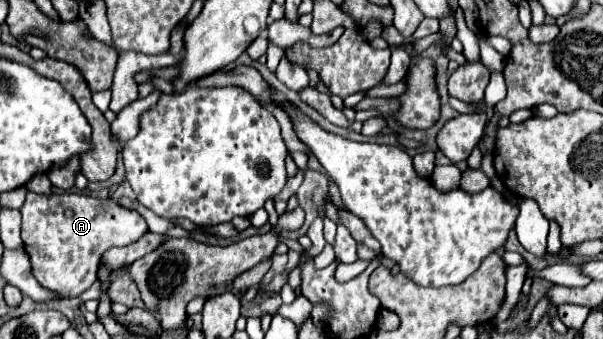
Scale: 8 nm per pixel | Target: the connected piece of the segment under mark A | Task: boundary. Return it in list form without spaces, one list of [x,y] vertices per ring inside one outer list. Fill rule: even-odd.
[[[28,192],[26,202],[20,208],[20,214],[22,214],[22,240],[24,240],[24,250],[30,256],[32,274],[42,288],[54,292],[58,298],[80,296],[96,282],[96,270],[98,270],[100,258],[108,248],[128,246],[148,232],[148,226],[138,212],[116,204],[114,200],[100,200],[86,194],[40,196],[40,194]]]

